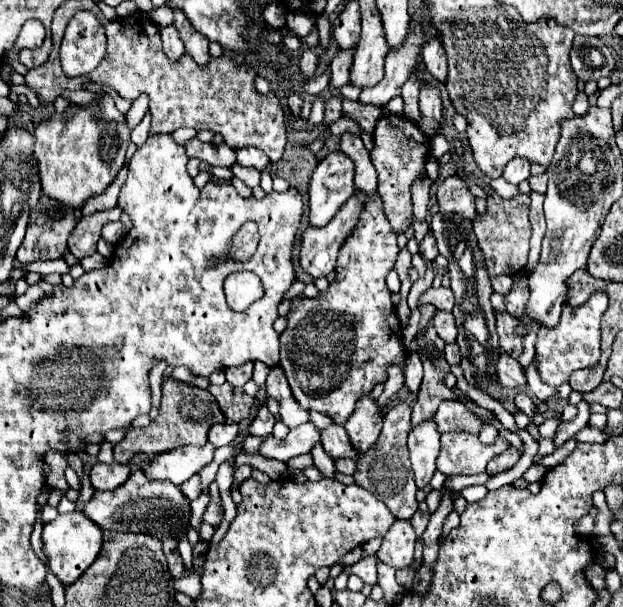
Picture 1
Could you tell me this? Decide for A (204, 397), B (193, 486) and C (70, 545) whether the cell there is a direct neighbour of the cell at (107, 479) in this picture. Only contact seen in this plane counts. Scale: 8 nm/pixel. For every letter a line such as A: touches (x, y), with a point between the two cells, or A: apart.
A: touches (121, 463)
B: apart
C: apart

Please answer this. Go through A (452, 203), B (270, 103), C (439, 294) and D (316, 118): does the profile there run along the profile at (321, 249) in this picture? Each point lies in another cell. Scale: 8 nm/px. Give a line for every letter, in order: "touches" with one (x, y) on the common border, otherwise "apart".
A: apart
B: apart
C: apart
D: apart

